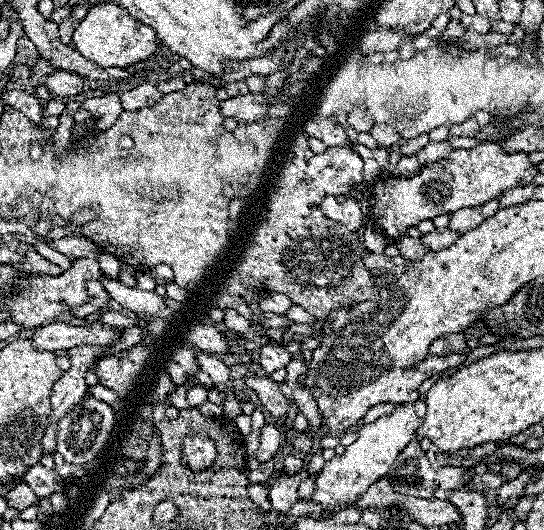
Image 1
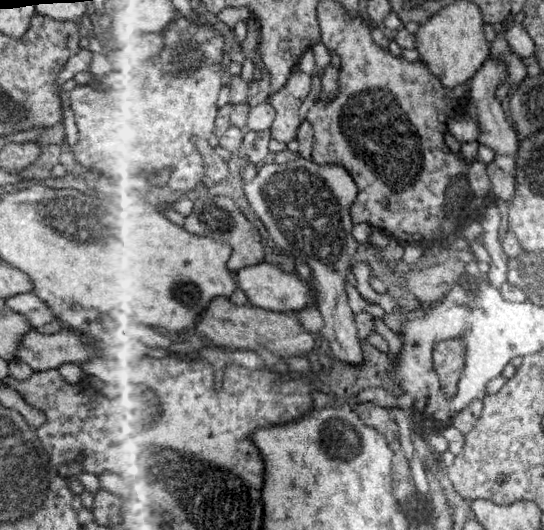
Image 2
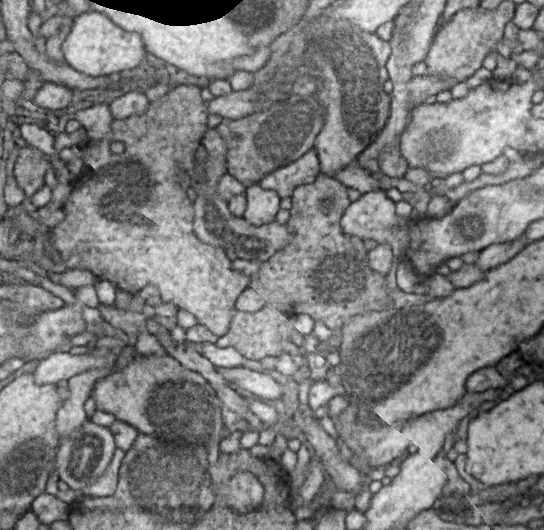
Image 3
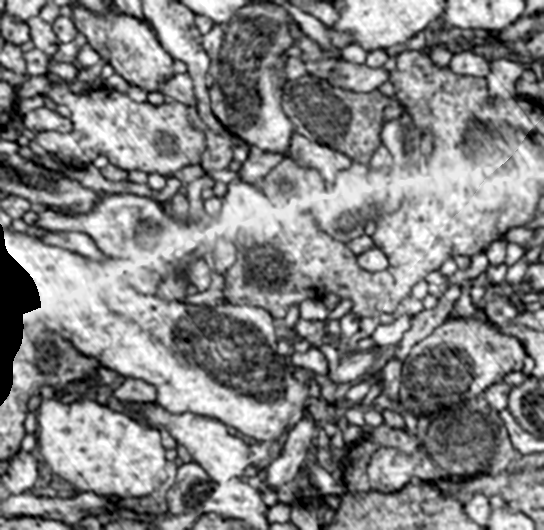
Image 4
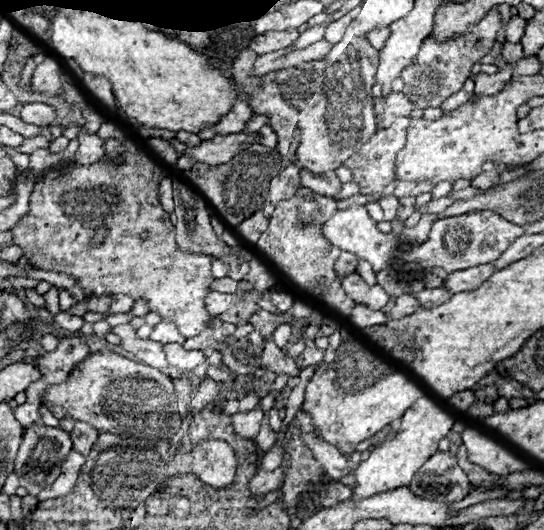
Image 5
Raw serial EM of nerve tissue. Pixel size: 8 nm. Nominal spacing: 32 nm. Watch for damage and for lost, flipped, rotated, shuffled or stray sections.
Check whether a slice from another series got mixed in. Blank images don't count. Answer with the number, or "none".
2

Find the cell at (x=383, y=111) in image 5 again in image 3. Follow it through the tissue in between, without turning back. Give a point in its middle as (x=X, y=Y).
(x=421, y=87)

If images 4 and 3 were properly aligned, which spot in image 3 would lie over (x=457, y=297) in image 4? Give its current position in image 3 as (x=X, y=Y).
(x=149, y=331)

